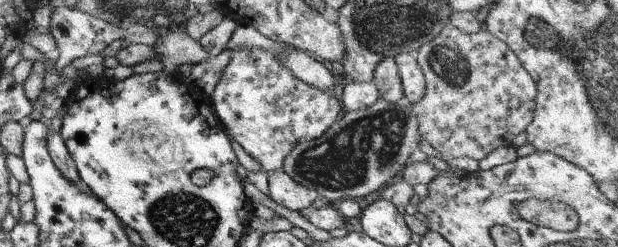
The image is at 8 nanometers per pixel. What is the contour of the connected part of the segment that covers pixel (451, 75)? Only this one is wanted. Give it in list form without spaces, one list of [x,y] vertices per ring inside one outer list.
[[[448,23],[442,28],[442,31],[432,39],[432,41],[428,41],[428,43],[421,45],[416,53],[414,53],[414,56],[416,63],[418,63],[418,67],[420,67],[420,71],[422,71],[422,75],[424,76],[425,90],[422,99],[418,99],[416,103],[410,104],[410,111],[412,111],[414,117],[416,117],[418,135],[422,137],[422,140],[427,142],[429,151],[434,151],[435,153],[440,153],[441,155],[452,158],[472,158],[477,162],[490,153],[490,151],[493,151],[498,147],[510,145],[511,139],[514,138],[515,135],[518,135],[518,133],[522,133],[522,131],[526,129],[528,123],[530,123],[535,107],[535,81],[532,81],[530,75],[524,71],[524,68],[520,65],[520,61],[518,61],[516,55],[512,53],[512,50],[508,49],[502,41],[496,39],[493,35],[490,35],[485,28],[467,34],[462,33],[462,31]]]

